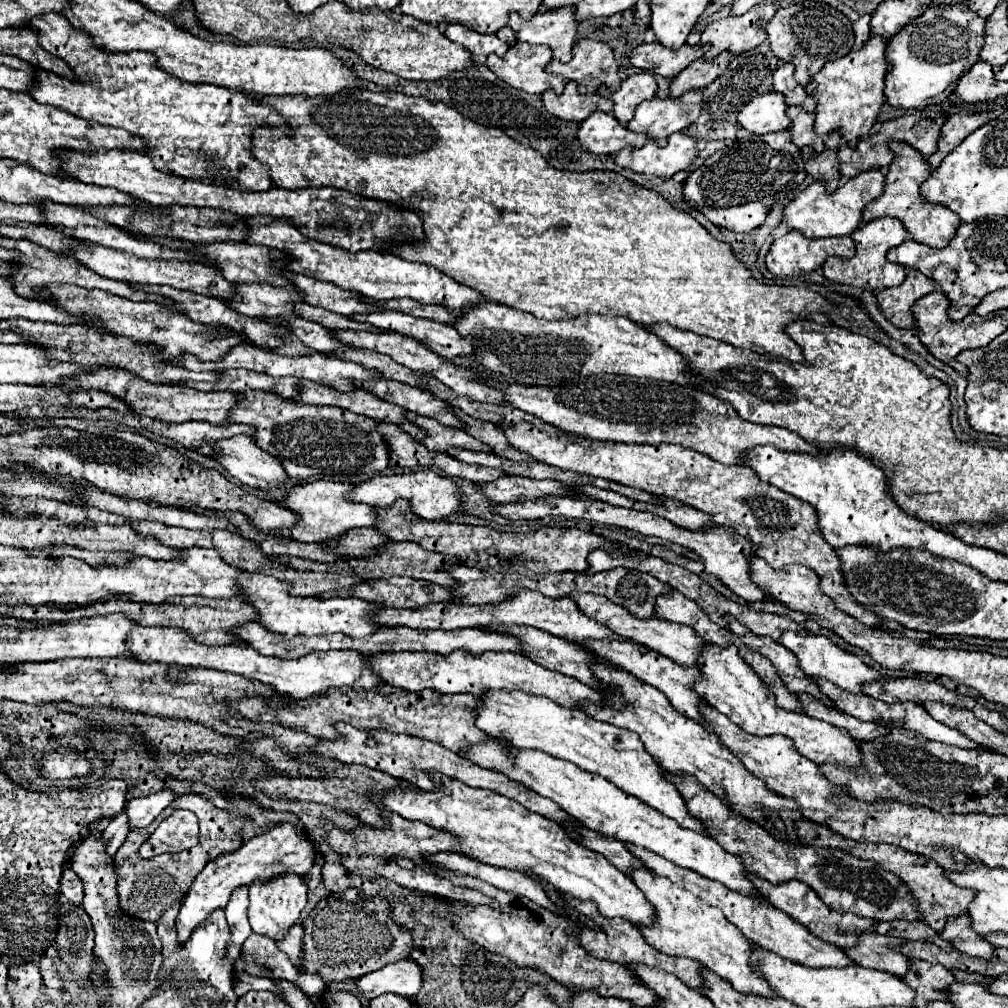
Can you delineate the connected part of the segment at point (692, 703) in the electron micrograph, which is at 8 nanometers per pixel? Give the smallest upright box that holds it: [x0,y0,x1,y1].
[584,641,706,723]

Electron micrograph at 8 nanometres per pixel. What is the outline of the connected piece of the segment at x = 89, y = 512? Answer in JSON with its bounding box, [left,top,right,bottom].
[86,507,124,523]

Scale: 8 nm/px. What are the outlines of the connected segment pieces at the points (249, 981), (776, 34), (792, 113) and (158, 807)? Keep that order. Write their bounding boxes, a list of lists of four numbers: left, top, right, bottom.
[[234,973,282,999],[764,1,854,85],[788,107,820,147],[128,787,176,829]]

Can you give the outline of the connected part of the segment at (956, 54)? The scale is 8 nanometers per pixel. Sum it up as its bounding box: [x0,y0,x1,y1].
[886,3,986,109]

